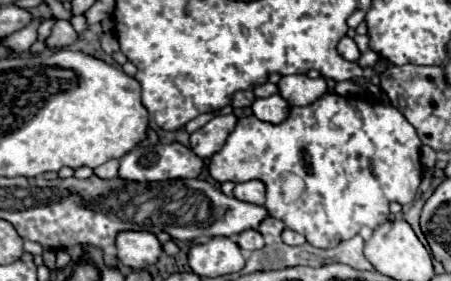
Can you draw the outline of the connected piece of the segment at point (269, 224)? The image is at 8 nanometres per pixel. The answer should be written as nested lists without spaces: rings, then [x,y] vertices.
[[[271,216],[267,220],[263,220],[263,224],[259,226],[259,232],[263,236],[273,236],[273,238],[279,238],[283,230],[285,230],[285,224],[277,218],[271,218]]]

